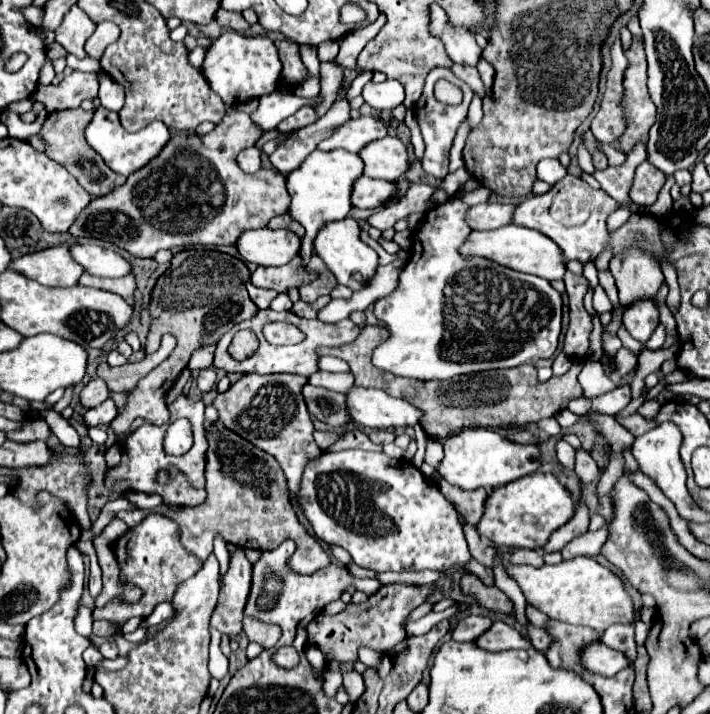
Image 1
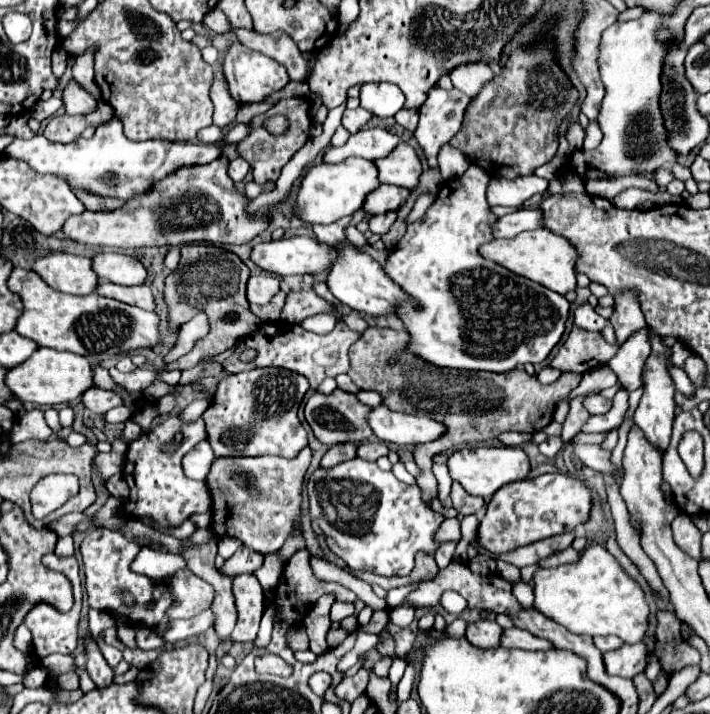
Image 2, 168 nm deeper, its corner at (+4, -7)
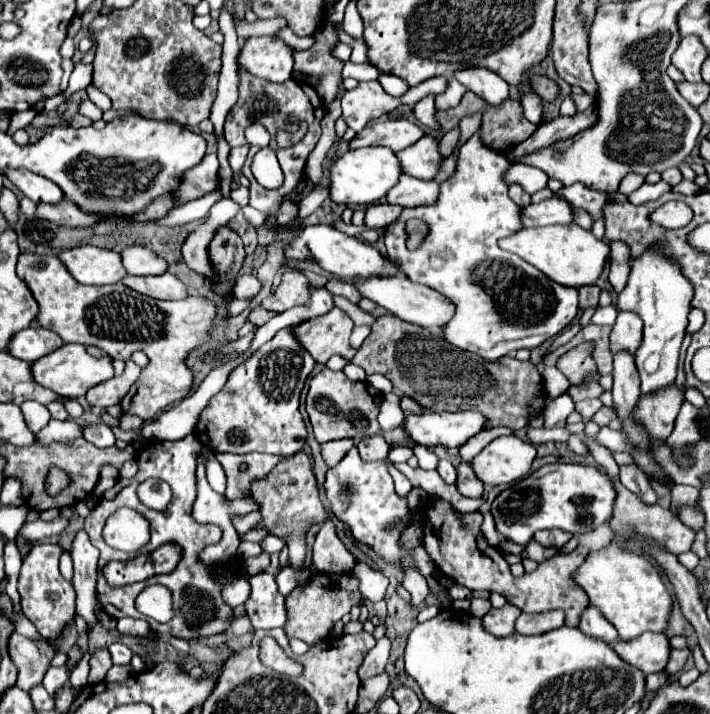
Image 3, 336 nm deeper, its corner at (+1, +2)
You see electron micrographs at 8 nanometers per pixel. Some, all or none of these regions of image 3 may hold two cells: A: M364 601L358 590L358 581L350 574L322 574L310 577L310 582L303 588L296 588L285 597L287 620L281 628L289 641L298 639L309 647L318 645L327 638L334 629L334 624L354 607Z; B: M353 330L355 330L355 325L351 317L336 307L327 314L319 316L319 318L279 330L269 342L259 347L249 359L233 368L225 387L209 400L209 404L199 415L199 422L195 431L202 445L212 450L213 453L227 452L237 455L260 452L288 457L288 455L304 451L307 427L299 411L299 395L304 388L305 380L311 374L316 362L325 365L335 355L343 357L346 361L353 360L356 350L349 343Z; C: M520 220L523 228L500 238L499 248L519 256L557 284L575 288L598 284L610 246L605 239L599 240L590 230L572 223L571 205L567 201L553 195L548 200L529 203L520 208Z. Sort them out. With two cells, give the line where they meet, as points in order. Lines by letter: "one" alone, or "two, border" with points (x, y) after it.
A: one
B: two, border (291, 327), (290, 330), (295, 340), (315, 362)
C: two, border (571, 223), (547, 225), (523, 228)

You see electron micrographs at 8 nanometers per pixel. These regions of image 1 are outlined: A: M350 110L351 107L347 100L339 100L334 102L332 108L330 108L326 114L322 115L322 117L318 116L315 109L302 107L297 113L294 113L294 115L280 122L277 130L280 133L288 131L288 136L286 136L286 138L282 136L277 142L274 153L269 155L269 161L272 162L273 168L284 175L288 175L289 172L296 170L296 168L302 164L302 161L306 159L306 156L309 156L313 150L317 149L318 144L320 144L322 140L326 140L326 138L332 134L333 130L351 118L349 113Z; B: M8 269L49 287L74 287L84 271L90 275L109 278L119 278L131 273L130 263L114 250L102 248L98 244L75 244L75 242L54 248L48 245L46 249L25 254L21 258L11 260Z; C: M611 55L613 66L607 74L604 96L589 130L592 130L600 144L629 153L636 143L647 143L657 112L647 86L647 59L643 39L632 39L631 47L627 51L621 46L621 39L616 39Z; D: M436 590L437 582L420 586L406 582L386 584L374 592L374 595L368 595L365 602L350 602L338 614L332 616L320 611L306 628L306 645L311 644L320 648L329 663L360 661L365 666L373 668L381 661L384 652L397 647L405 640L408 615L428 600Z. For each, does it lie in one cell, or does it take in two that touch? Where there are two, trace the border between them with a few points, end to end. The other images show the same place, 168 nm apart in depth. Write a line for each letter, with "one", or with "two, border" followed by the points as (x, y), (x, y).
A: two, border (319, 117), (312, 123), (288, 131)
B: two, border (69, 244), (69, 253), (84, 270)
C: two, border (625, 51), (622, 108), (626, 116), (626, 126), (614, 143), (615, 146)
D: two, border (382, 653), (370, 647), (362, 646), (356, 652), (357, 660)

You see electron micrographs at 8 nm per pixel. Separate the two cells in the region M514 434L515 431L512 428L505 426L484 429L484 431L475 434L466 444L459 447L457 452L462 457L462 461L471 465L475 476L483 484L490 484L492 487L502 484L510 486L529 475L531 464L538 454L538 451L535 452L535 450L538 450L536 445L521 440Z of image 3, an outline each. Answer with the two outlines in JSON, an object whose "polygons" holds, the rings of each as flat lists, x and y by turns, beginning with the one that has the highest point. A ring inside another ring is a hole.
{"polygons":[[[505,426,484,429,484,431,475,434,466,444,459,447,457,452,462,457,462,461,470,462,478,452,483,450,487,444,491,443,498,436,512,436,514,434,515,431,512,428]],[[516,435,498,436,468,462,483,484,512,485,529,475,538,447]]]}

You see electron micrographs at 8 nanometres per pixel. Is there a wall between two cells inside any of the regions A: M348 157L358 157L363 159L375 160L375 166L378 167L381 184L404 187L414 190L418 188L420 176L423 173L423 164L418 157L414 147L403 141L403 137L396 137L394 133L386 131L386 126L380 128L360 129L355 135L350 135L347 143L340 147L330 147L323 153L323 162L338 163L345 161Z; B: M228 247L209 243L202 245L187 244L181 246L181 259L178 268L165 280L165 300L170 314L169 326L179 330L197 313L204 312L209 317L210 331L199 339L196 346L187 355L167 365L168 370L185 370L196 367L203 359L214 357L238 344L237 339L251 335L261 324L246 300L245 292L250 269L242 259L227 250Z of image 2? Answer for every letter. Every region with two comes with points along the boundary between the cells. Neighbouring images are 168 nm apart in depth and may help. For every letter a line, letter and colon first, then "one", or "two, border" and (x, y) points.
A: two, border (402, 139), (386, 156), (381, 156), (375, 160)
B: one

